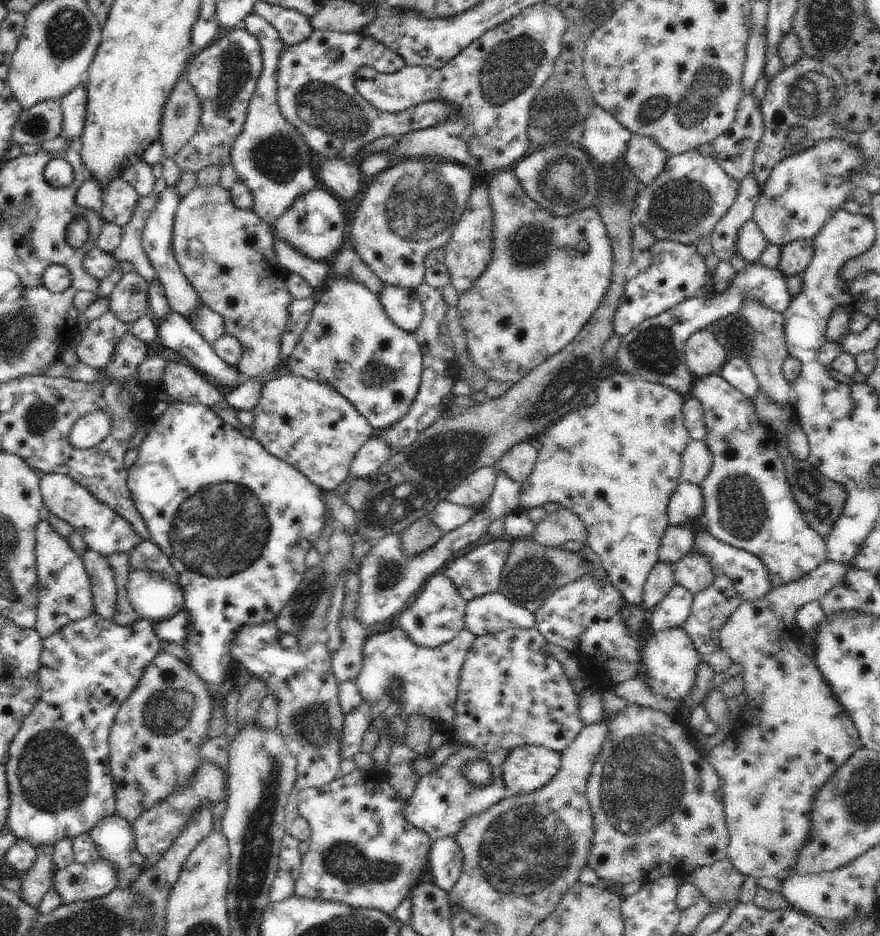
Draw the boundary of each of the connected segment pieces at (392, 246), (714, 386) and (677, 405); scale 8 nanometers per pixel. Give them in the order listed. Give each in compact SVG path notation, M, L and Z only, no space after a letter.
M425 158L395 163L373 178L356 208L349 237L356 254L386 286L417 289L424 282L426 254L448 244L474 187L473 171L460 163Z
M717 373L697 379L690 396L702 403L706 423L704 442L713 456L710 472L699 484L704 499L704 524L708 532L718 540L760 558L770 574L770 590L796 582L828 561L825 539L810 528L796 502L785 475L784 460L777 450L778 436L758 419L755 398L748 398Z
M614 373L603 381L600 381L597 388L597 400L592 405L586 405L578 408L574 412L568 413L563 419L551 426L546 432L538 436L534 440L538 447L536 464L530 472L530 476L520 483L520 498L518 504L521 510L527 511L538 506L544 506L548 502L558 502L564 508L572 510L582 522L587 530L587 544L600 557L602 568L607 573L607 578L620 590L624 599L630 603L637 605L641 602L642 594L644 594L644 584L652 567L658 561L658 550L660 548L662 537L665 530L669 526L667 519L667 508L674 494L674 490L680 484L681 475L681 456L686 446L691 441L688 429L684 426L684 416L682 412L685 397L678 394L676 390L672 390L669 386L662 384L654 384L642 378L632 378L630 374Z

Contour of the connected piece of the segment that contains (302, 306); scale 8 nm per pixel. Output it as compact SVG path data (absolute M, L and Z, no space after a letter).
M313 297L292 300L288 306L290 317L286 322L286 333L282 334L282 346L280 360L286 363L288 356L294 350L300 335L305 330L315 307Z

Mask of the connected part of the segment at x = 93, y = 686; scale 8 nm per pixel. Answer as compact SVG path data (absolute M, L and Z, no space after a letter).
M90 614L88 618L78 622L66 624L60 632L56 632L50 638L42 639L42 658L40 658L40 670L38 670L39 688L41 689L40 700L34 706L32 714L24 720L22 728L18 730L9 748L8 762L6 763L7 780L9 784L10 806L8 807L7 825L8 828L22 840L31 843L33 847L55 845L60 840L69 838L72 840L79 834L89 833L102 818L110 818L116 815L116 794L114 792L114 780L110 770L110 746L108 737L110 727L132 690L138 686L144 669L152 662L159 652L162 652L162 641L156 636L154 622L152 620L140 619L132 626L122 626L111 620L104 620L98 614Z

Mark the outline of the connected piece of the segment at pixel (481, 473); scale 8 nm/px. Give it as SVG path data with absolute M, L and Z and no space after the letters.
M482 467L464 479L449 495L451 503L470 506L478 511L494 493L497 471L494 467Z

